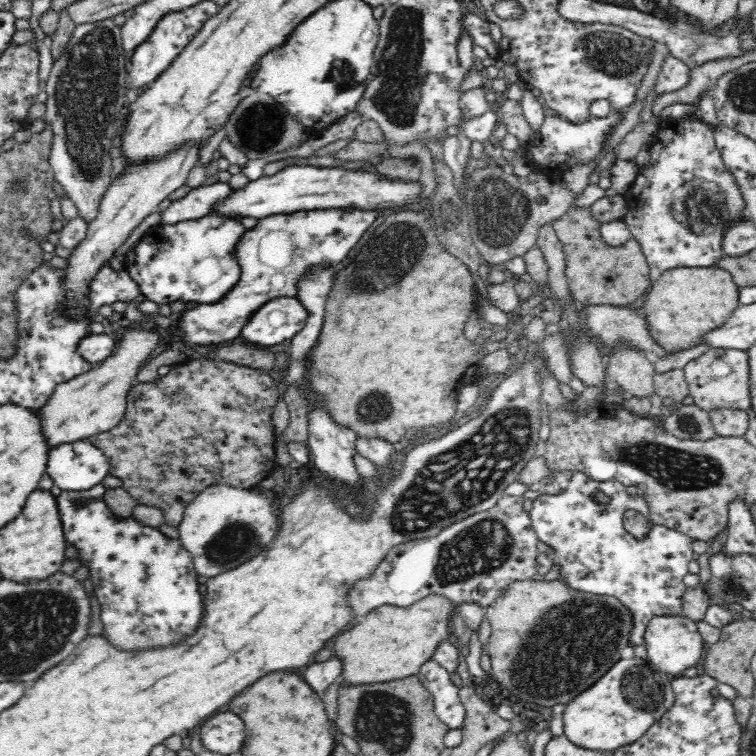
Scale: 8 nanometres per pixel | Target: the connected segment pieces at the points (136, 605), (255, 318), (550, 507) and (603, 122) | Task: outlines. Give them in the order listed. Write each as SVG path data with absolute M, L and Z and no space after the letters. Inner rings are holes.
M102 484L86 491L62 491L57 496L66 542L74 544L80 552L82 566L89 568L89 577L94 585L94 595L101 606L100 619L103 624L104 637L114 647L138 650L168 644L182 640L194 634L194 628L200 624L202 608L203 583L195 571L192 556L182 547L179 539L172 539L161 533L156 527L142 525L128 518L118 518L104 501L107 492Z
M280 296L262 304L244 324L240 336L261 346L289 343L306 324L308 311L297 298Z
M576 472L570 478L568 488L559 494L551 496L541 491L540 496L533 500L529 515L532 519L532 529L536 531L538 539L553 549L554 554L548 556L553 560L553 565L561 566L561 575L558 578L560 581L580 591L614 596L624 607L630 609L632 613L630 644L634 646L645 644L646 625L655 616L683 615L682 597L687 587L682 580L684 575L688 574L688 564L696 556L693 540L689 536L662 525L652 526L646 538L642 540L630 536L628 532L624 532L622 524L626 510L636 510L646 516L649 508L643 496L628 495L627 488L616 480L598 483ZM599 491L611 498L607 505L592 499L593 493Z
M612 110L607 117L603 118L591 115L582 124L576 124L562 116L545 116L542 126L525 145L526 162L535 174L546 175L558 182L562 173L574 165L600 158L605 142L623 116L623 112L617 113L617 110Z

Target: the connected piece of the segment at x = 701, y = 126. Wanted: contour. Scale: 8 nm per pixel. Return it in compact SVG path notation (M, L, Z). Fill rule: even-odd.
M695 117L664 121L661 131L650 143L650 160L640 168L639 175L623 195L627 204L623 221L641 246L648 261L649 277L655 281L670 269L680 267L709 267L724 256L722 236L732 222L748 217L746 201L736 179L726 167L714 140L714 127Z

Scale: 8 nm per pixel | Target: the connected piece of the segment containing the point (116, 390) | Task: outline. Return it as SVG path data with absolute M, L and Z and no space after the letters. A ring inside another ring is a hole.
M132 324L119 333L114 352L88 372L75 376L54 388L50 400L38 409L42 431L49 448L78 440L88 440L100 432L115 428L126 415L126 396L136 381L136 375L143 368L144 360L152 356L152 350L160 348L164 338L154 328L138 328Z

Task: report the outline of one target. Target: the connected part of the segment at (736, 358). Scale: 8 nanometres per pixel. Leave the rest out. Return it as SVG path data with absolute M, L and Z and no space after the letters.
M711 348L694 358L683 368L689 395L696 406L710 413L716 408L735 408L746 411L751 408L749 356L746 350Z

